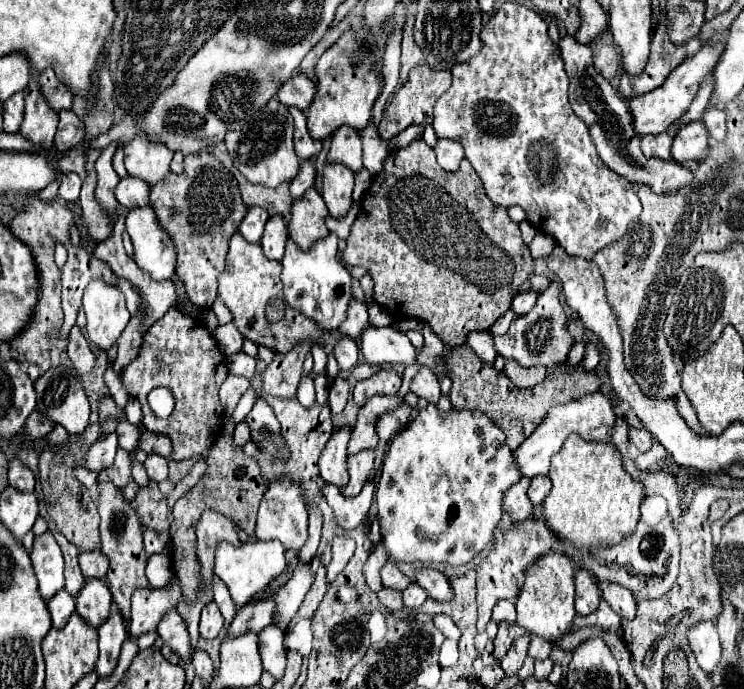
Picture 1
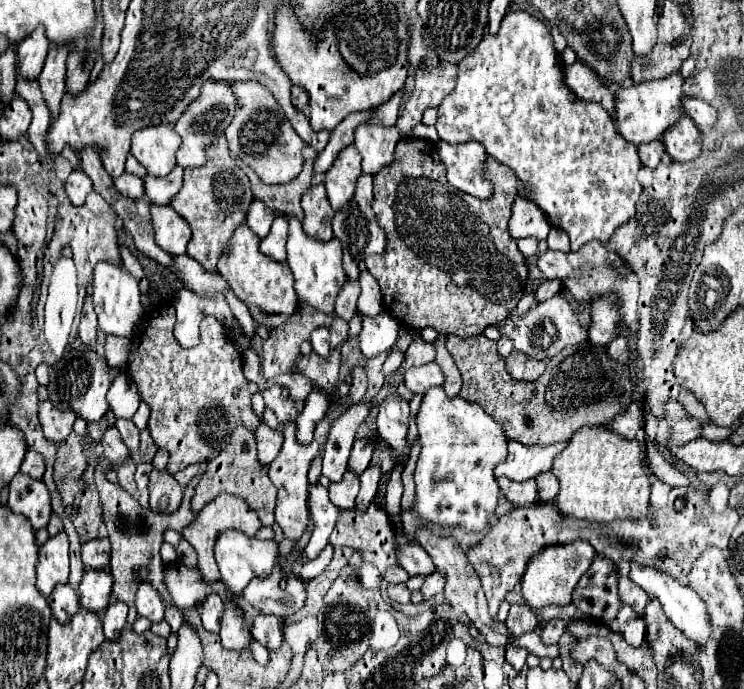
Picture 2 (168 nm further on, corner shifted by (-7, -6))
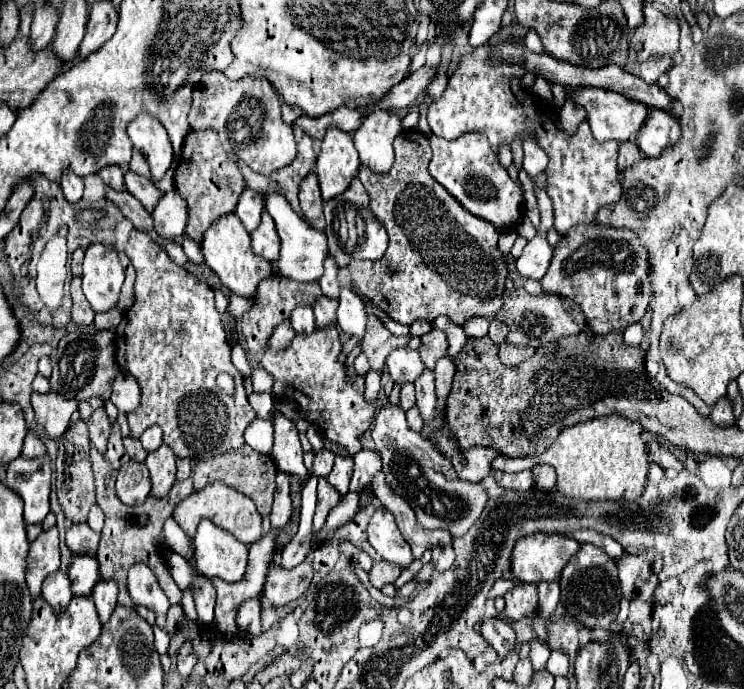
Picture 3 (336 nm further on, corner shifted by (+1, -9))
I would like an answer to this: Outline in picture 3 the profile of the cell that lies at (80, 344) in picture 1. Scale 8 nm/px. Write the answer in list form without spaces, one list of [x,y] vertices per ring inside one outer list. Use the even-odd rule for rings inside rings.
[[[74,277],[72,279],[72,287],[70,287],[70,291],[72,291],[72,301],[74,301],[74,305],[72,305],[72,319],[74,319],[74,323],[78,323],[78,325],[90,325],[92,321],[94,321],[94,311],[92,311],[92,307],[86,303],[86,297],[84,297],[84,293],[82,293],[82,279],[80,277]]]

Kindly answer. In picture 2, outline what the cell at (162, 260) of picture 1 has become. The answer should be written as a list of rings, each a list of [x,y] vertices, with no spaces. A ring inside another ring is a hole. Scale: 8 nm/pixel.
[[[150,204],[150,214],[152,214],[152,228],[154,228],[156,244],[172,256],[184,254],[186,244],[190,240],[190,228],[186,220],[180,218],[170,206]]]

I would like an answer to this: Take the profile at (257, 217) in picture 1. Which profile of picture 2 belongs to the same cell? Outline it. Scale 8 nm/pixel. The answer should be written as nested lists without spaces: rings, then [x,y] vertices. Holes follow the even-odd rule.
[[[254,200],[252,206],[250,206],[250,212],[248,212],[248,228],[258,236],[258,238],[266,238],[268,232],[270,232],[270,226],[274,222],[274,214],[272,210],[268,210],[260,200]]]

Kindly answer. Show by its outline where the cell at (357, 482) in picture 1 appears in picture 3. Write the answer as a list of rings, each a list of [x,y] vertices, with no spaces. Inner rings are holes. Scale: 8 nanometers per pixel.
[[[320,479],[318,481],[318,505],[316,505],[316,513],[314,513],[314,529],[320,531],[326,523],[326,517],[328,517],[328,511],[340,501],[340,493],[332,487],[328,487],[328,481],[326,479]]]

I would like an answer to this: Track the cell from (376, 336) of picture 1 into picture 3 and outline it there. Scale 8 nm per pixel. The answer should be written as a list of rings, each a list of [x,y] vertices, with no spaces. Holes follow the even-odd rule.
[[[340,287],[338,301],[340,301],[338,311],[336,311],[338,325],[342,327],[342,331],[346,331],[348,335],[352,335],[360,341],[364,337],[364,331],[366,331],[364,301],[350,287]]]

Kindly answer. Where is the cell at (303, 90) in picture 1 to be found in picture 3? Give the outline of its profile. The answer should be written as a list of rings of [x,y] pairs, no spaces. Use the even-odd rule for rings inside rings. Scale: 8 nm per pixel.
[[[282,103],[282,119],[284,119],[284,123],[294,125],[294,121],[296,121],[300,115],[302,115],[300,107],[296,107],[296,105],[288,105],[288,103]]]

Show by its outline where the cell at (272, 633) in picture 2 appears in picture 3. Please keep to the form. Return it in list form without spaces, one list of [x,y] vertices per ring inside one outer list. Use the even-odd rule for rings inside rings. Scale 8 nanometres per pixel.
[[[248,599],[242,601],[238,611],[236,611],[236,623],[238,627],[250,629],[252,635],[260,635],[260,601],[258,599]]]

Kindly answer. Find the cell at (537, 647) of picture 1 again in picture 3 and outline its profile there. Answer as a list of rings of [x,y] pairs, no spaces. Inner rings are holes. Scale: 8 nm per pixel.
[[[554,579],[552,583],[546,583],[546,585],[538,585],[538,597],[540,597],[540,603],[538,603],[538,613],[548,619],[554,615],[554,609],[560,601],[560,587],[558,587],[558,579]]]

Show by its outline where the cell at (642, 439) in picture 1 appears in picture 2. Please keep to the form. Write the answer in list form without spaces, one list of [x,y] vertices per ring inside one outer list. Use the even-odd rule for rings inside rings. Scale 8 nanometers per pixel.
[[[688,418],[688,420],[678,420],[674,422],[670,436],[668,436],[668,448],[672,446],[684,446],[690,440],[700,438],[700,420]]]

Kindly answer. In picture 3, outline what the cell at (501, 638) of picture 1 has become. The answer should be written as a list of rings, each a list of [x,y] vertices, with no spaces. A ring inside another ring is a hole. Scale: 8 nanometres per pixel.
[[[516,583],[512,591],[504,595],[506,609],[504,615],[516,621],[524,615],[534,615],[538,609],[538,585],[536,583]]]

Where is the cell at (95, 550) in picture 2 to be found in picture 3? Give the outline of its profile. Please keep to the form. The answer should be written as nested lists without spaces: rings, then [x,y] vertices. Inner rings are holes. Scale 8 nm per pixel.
[[[74,523],[66,531],[66,545],[72,553],[88,553],[96,555],[96,547],[100,541],[100,533],[92,531],[88,523]]]

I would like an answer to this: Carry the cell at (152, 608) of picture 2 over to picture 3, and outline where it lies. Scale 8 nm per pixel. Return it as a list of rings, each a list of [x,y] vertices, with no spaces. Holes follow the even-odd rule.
[[[134,563],[128,571],[128,591],[134,605],[146,605],[156,611],[156,623],[161,629],[166,627],[166,611],[168,611],[168,597],[156,583],[152,569],[146,563]]]

